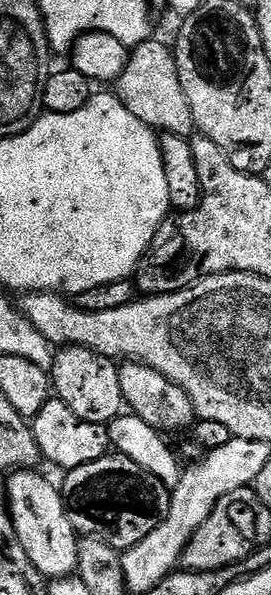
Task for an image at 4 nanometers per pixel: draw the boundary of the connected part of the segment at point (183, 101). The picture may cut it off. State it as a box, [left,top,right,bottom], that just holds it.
[116,37,195,137]

